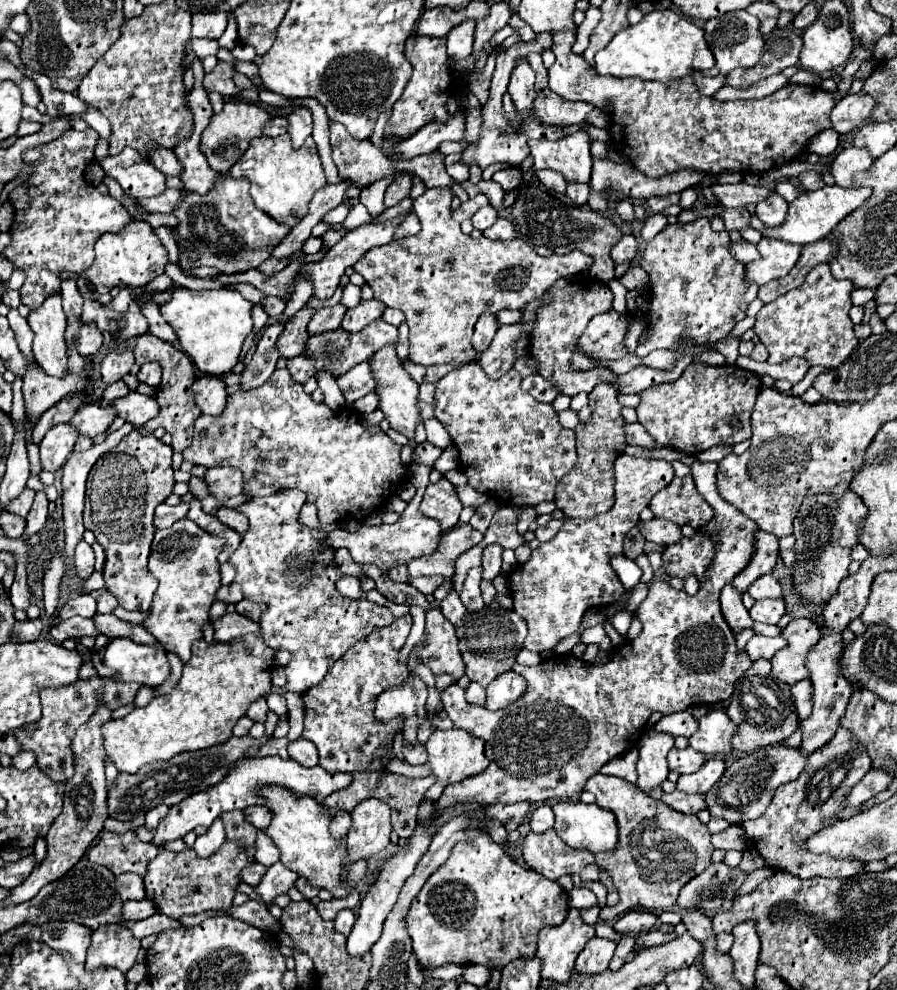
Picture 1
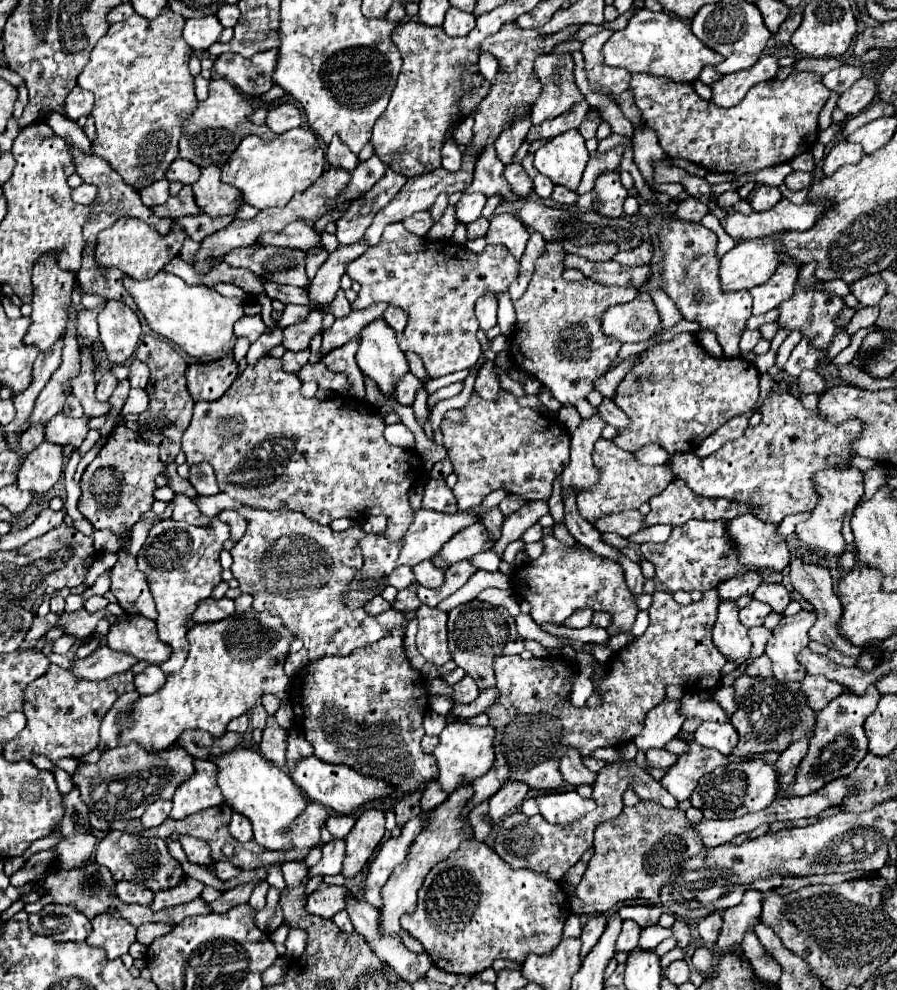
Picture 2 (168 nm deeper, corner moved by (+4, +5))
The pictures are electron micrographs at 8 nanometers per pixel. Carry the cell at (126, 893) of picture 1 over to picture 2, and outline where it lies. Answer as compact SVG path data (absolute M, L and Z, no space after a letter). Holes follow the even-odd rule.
M120 881L116 883L116 893L124 903L138 903L138 905L150 905L154 899L154 893L142 885L130 883L130 881Z

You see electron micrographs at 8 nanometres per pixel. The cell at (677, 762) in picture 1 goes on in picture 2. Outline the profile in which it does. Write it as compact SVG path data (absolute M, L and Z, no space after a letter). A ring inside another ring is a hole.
M650 749L650 753L646 753L646 763L650 767L658 767L658 769L668 769L670 765L674 765L676 755L668 753L666 749Z

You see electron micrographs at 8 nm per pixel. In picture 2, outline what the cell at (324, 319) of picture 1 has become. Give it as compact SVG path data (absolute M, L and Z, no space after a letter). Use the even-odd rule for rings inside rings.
M312 311L306 321L296 323L296 325L290 325L290 327L284 329L282 347L286 351L302 351L302 349L308 349L310 339L320 329L322 329L322 313L320 311Z

